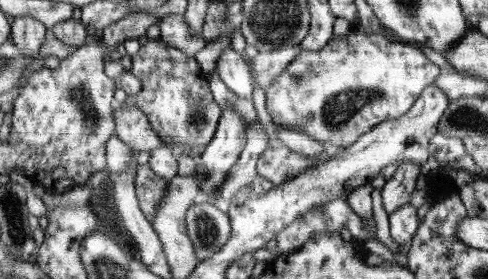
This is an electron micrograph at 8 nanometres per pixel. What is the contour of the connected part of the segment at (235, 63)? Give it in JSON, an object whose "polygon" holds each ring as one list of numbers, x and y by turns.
{"polygon":[[225,49,216,62,217,72,227,88,241,99,251,99,253,83,251,72,240,53]]}

